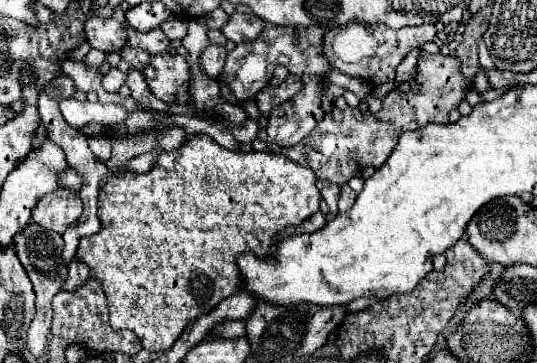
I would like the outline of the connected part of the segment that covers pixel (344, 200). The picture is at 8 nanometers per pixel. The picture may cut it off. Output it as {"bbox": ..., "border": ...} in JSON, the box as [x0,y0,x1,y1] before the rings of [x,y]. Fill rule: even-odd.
{"bbox":[339,184,357,212],"border":[[[345,184],[345,186],[341,186],[341,194],[339,194],[339,212],[349,210],[349,208],[353,206],[355,198],[357,198],[357,194],[355,194],[347,184]]]}

